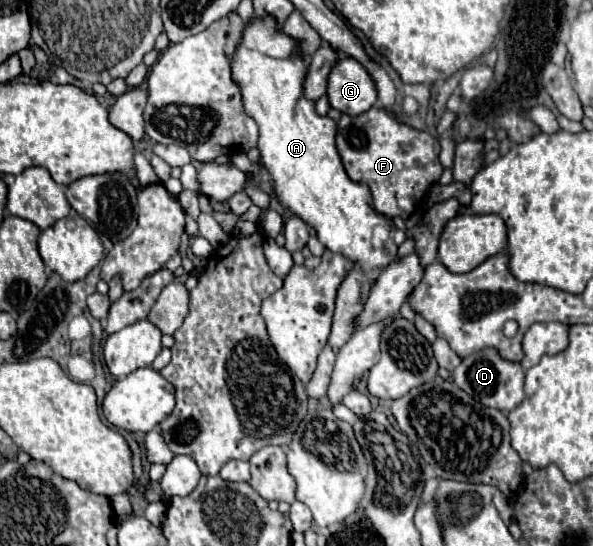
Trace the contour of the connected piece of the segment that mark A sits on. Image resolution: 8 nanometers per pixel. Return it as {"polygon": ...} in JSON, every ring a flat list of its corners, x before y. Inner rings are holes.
{"polygon":[[273,18,253,20,245,26,245,34,241,44,237,46,235,58,233,58,233,80,239,84,243,94,243,106,245,112,257,122,259,126,259,144,261,150,261,162,267,168,267,172,273,178,273,190,279,200,279,204,287,210,291,210,297,218,301,218,307,226,311,226,317,232,319,242,323,242,325,248,329,248,335,254,341,254,349,258,355,266,369,272,375,268,385,268,393,258,397,256,397,248,405,242,405,232,395,228,391,218,385,218,383,214,377,214,373,208,371,192,365,184,353,182,339,162,339,154,335,148,335,128,337,124,327,118,319,116,315,112,315,104,303,96,303,78,305,78,305,62,295,50,295,42,285,36,281,30,275,30],[375,226,385,226,389,230,389,238,383,246,373,246,373,230]]}

